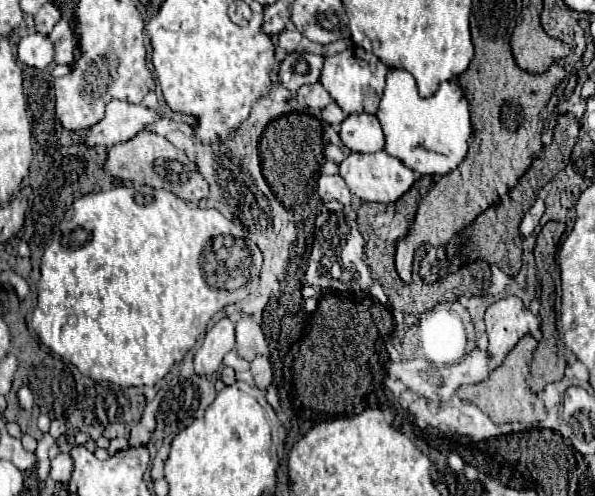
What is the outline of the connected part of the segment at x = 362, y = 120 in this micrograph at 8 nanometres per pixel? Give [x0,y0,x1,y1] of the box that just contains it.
[341,115,385,153]

